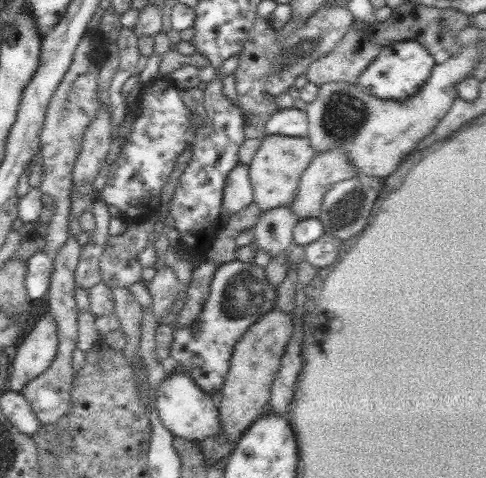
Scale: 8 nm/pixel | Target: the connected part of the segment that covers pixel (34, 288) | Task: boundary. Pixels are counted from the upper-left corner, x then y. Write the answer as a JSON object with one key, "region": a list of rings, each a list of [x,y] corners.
{"region":[[[37,251],[27,260],[25,287],[30,299],[40,299],[49,290],[53,270],[53,255]]]}

